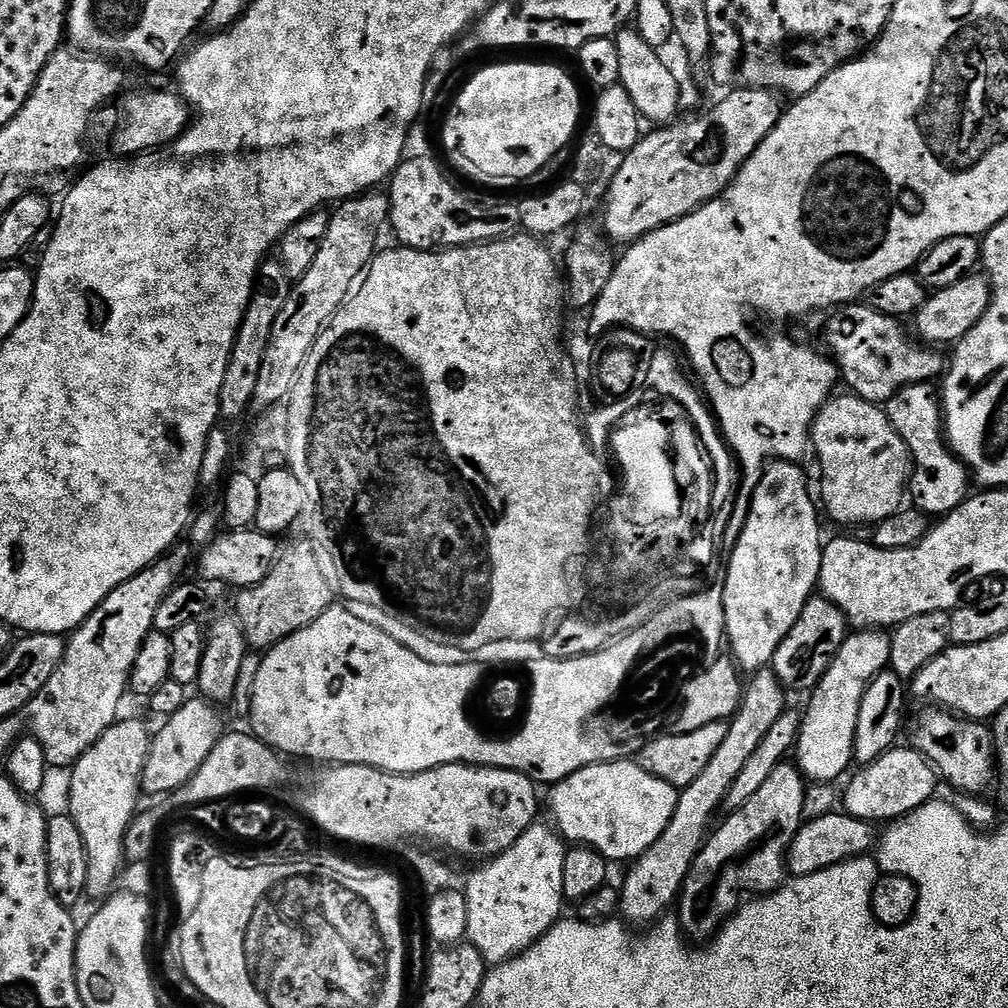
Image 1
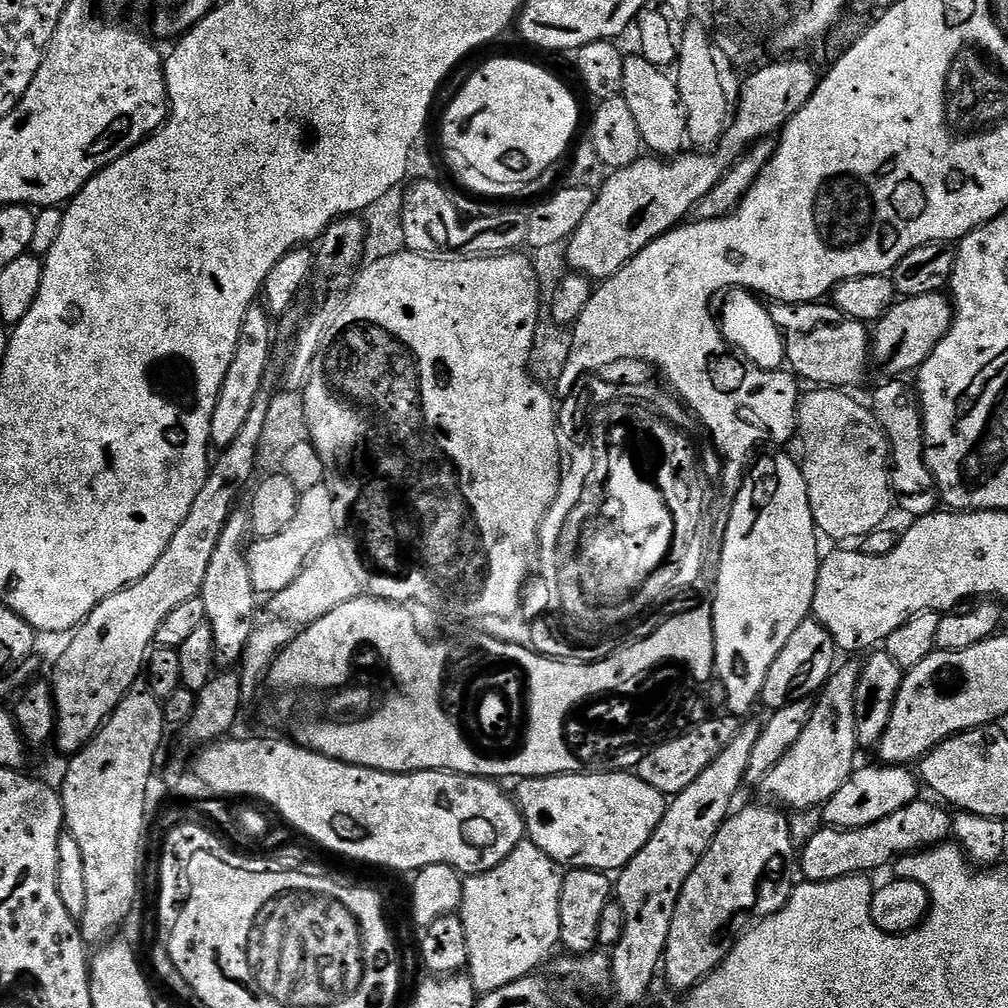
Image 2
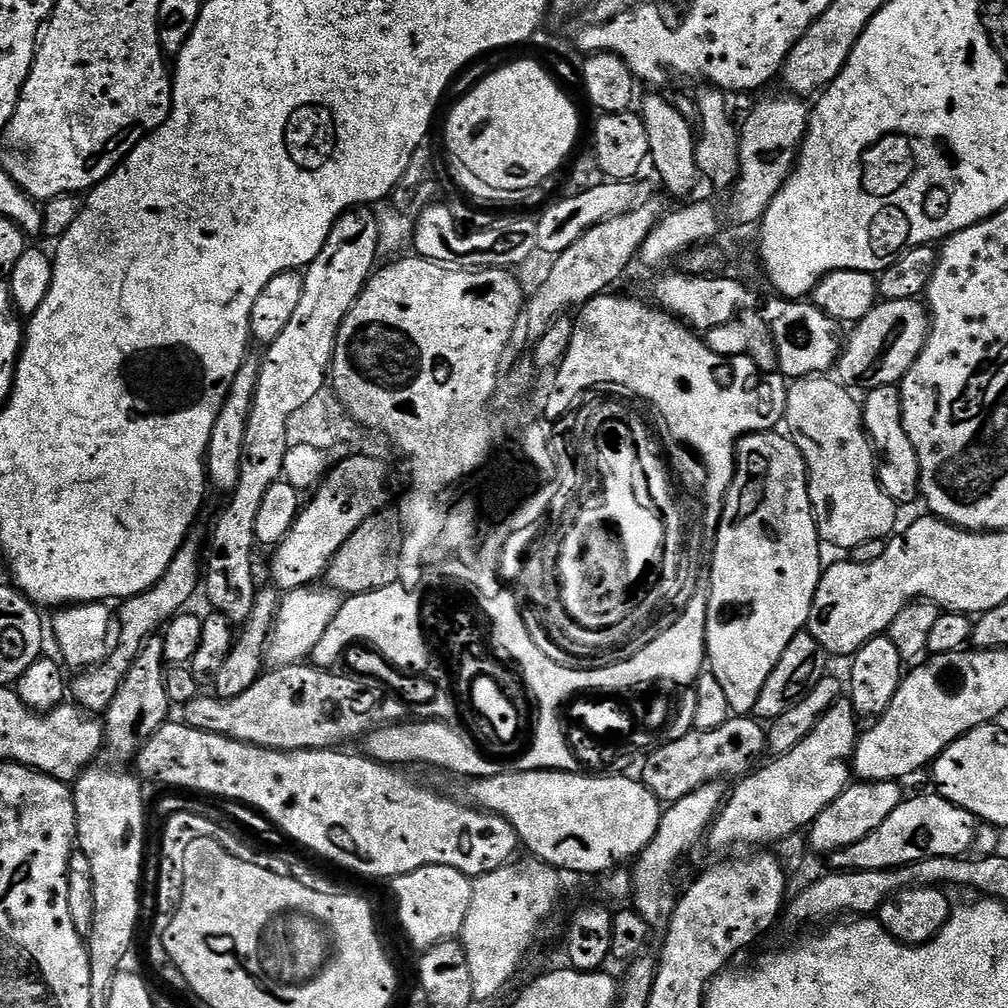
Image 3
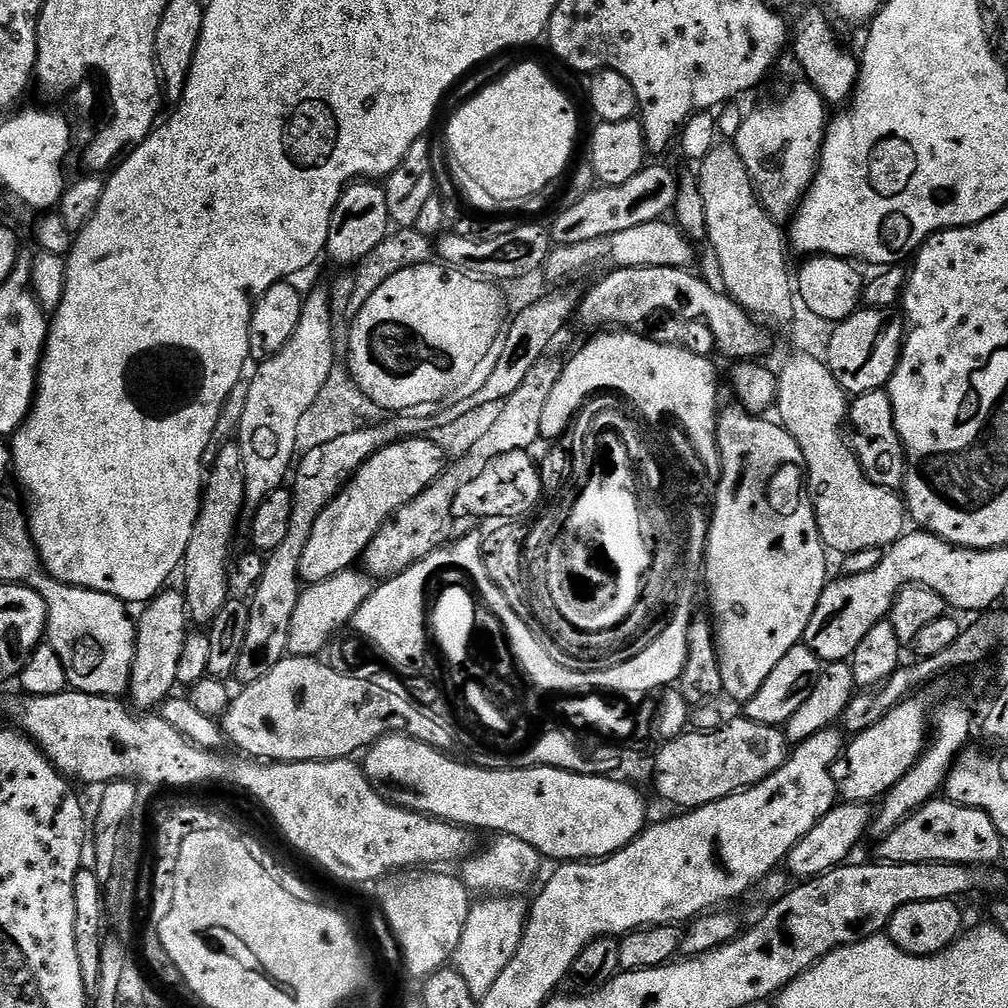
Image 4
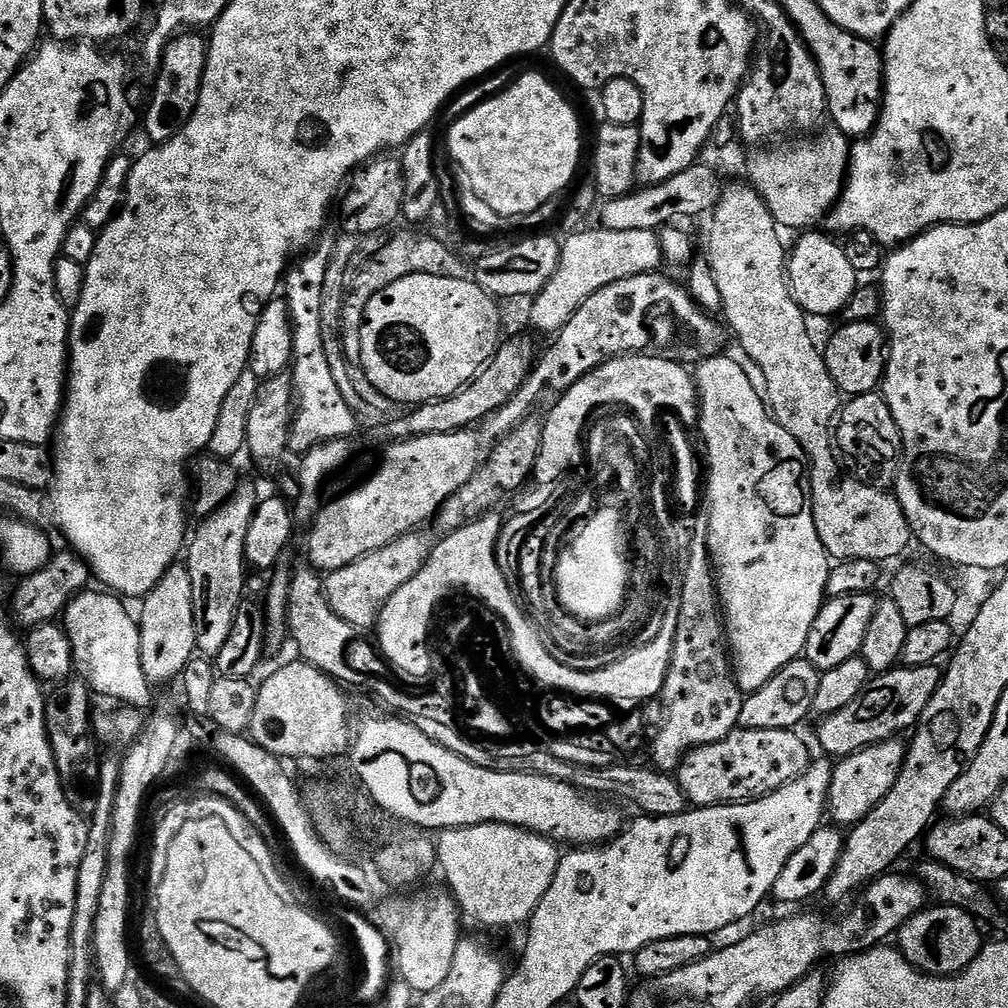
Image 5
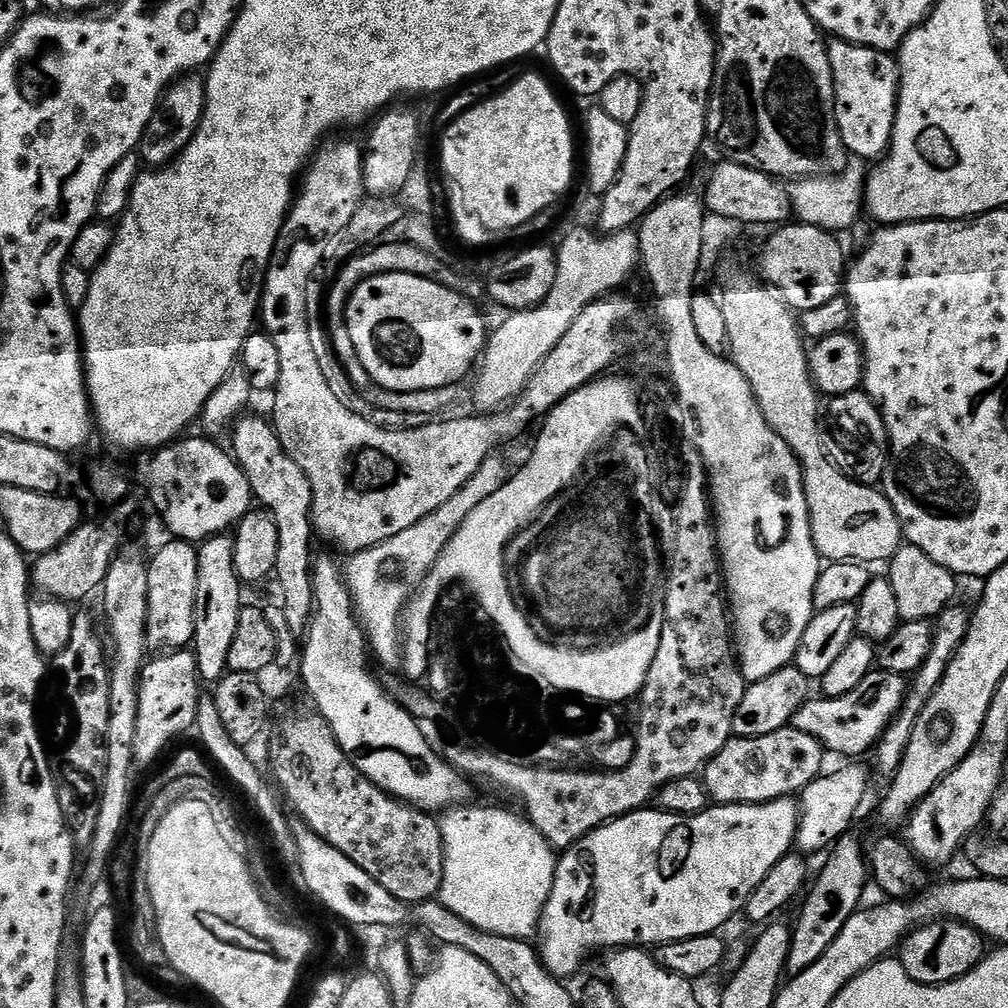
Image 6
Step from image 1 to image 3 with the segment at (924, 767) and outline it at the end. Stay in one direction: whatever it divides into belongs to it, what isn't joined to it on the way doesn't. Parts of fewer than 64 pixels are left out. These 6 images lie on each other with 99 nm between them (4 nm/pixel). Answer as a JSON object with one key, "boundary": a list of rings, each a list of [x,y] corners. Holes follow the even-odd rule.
{"boundary":[[[895,780],[849,783],[844,792],[838,794],[838,798],[834,798],[834,802],[830,802],[830,806],[826,806],[826,810],[822,810],[822,814],[818,814],[811,824],[806,836],[811,851],[831,854],[846,846],[854,846],[854,842],[862,842],[870,830],[878,830],[878,826],[882,826],[882,822],[886,822],[886,818],[890,818],[890,814],[894,814],[894,810],[898,810],[900,803],[905,800],[906,792],[900,787]]]}

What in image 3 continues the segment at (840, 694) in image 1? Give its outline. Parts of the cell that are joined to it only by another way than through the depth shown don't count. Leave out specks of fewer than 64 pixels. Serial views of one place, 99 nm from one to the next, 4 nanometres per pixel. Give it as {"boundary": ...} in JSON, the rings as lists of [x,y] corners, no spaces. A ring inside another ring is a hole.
{"boundary":[[[841,698],[826,714],[822,714],[820,721],[786,754],[769,759],[763,766],[757,767],[751,774],[743,777],[736,789],[731,789],[730,795],[724,801],[724,807],[716,815],[716,821],[708,829],[706,844],[716,852],[724,852],[727,848],[736,848],[739,844],[756,844],[752,846],[772,846],[787,835],[807,829],[842,794],[850,783],[850,761],[852,753],[856,751],[858,739],[858,717],[851,699]]]}

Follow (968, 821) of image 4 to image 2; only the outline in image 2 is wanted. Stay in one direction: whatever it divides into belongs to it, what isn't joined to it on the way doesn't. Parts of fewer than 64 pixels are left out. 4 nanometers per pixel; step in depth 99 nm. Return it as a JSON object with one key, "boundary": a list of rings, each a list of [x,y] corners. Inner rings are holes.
{"boundary":[[[917,798],[910,806],[902,806],[890,818],[874,822],[861,828],[833,828],[825,826],[810,842],[798,852],[798,868],[805,881],[811,882],[815,876],[829,876],[831,880],[873,874],[879,868],[891,865],[901,856],[919,854],[938,844],[943,844],[953,835],[953,817],[947,807],[927,804],[924,798]]]}

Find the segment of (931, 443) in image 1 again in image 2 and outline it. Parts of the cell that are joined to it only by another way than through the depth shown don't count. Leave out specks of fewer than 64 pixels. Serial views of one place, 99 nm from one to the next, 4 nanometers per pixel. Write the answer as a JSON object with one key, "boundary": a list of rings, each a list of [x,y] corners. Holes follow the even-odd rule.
{"boundary":[[[888,378],[885,384],[880,384],[876,388],[876,393],[870,399],[872,413],[878,418],[882,430],[888,439],[890,449],[890,471],[892,473],[892,490],[898,497],[898,504],[909,512],[909,517],[919,518],[928,516],[937,511],[938,496],[934,491],[934,481],[932,471],[928,469],[928,464],[924,461],[924,417],[920,411],[920,397],[917,389],[911,383],[908,384],[904,378]]]}

